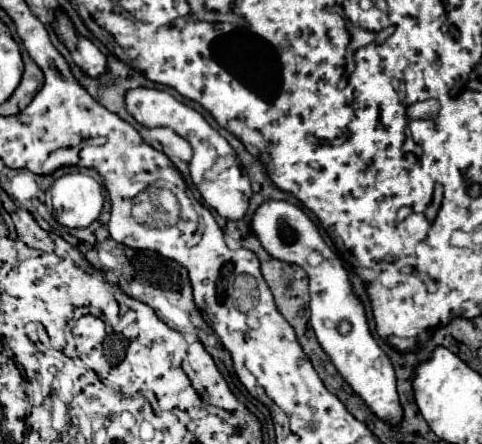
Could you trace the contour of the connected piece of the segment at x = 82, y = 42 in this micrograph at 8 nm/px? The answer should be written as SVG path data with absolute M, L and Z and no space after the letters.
M84 37L78 39L78 43L72 51L72 59L80 69L82 69L84 61L86 61L86 67L88 67L88 63L100 63L100 57L102 57L102 53L98 51L98 47L92 41L84 39Z

